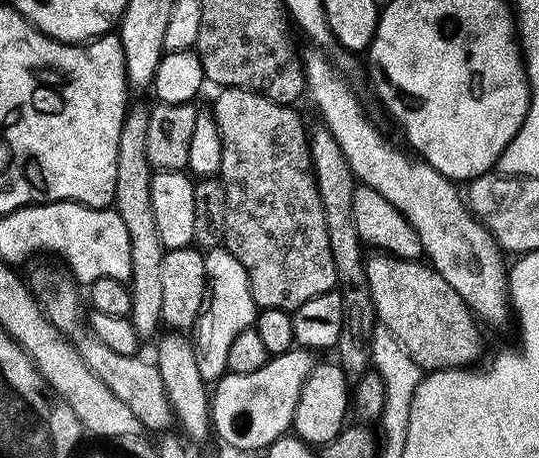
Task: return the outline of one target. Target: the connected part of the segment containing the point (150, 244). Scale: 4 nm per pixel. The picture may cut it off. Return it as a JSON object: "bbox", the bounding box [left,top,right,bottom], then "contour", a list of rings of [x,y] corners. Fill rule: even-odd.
{"bbox":[114,106,164,340],"contour":[[[144,106],[127,110],[126,120],[120,129],[120,149],[118,150],[118,169],[116,171],[116,193],[114,203],[128,225],[128,237],[132,241],[132,265],[128,286],[132,293],[132,309],[128,316],[135,327],[139,340],[153,340],[159,334],[158,327],[163,326],[162,306],[164,296],[160,281],[160,261],[164,248],[160,233],[156,233],[156,217],[152,217],[152,193],[150,176],[152,168],[148,161],[148,117],[149,110]]]}

